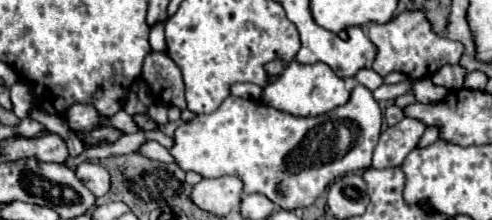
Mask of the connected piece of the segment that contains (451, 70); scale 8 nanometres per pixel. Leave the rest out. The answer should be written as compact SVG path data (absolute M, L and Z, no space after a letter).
M445 65L431 76L432 82L448 90L463 88L466 71L460 65Z

